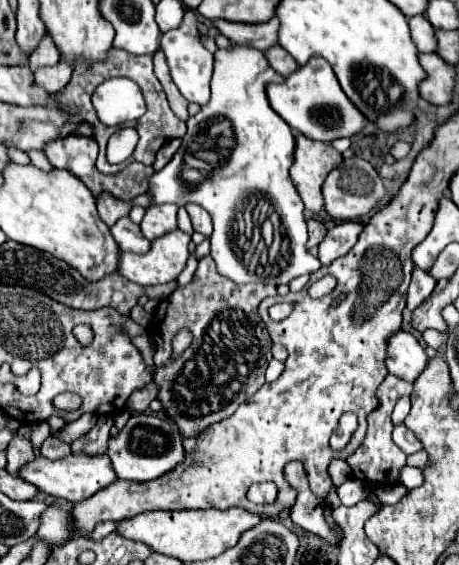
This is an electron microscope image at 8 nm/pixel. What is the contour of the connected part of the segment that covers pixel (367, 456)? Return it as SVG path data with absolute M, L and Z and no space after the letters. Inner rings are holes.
M388 374L384 378L384 382L380 384L380 388L376 390L376 398L378 398L378 408L372 410L368 414L368 432L364 442L356 448L356 452L352 456L346 458L346 462L350 464L352 472L356 476L360 476L362 480L366 480L366 484L398 484L400 480L400 472L406 466L406 454L392 442L392 410L394 404L400 396L406 396L412 392L412 384L406 380L400 380L392 374Z

